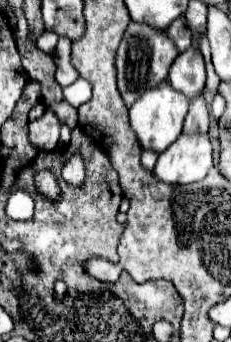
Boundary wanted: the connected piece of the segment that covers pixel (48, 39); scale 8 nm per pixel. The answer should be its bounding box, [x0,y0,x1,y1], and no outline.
[36,32,58,56]

